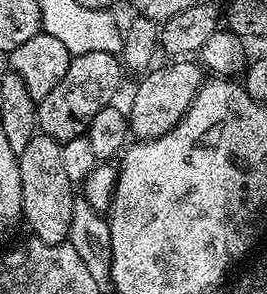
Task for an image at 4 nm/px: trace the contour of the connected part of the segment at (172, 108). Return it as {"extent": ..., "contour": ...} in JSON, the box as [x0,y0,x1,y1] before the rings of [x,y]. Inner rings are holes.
{"extent":[126,58,206,140],"contour":[[[176,58],[170,62],[173,64],[153,67],[139,77],[140,85],[132,96],[132,105],[126,108],[128,126],[136,140],[153,140],[178,126],[206,79],[201,65],[190,61],[188,58]]]}

